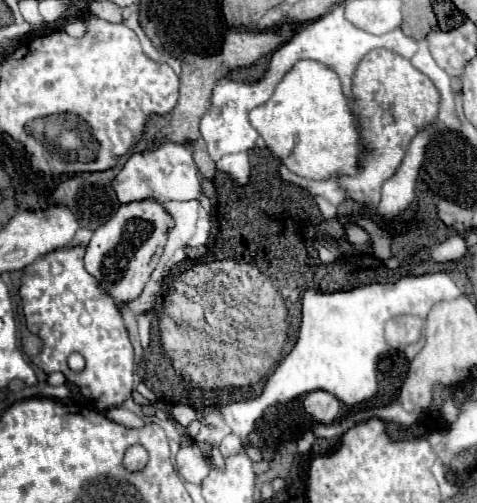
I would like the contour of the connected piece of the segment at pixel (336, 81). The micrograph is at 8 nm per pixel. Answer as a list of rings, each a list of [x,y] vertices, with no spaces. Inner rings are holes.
[[[299,59],[277,83],[271,99],[255,107],[249,113],[249,119],[271,149],[271,153],[279,157],[283,165],[295,175],[325,181],[329,177],[357,175],[357,171],[361,171],[361,157],[367,153],[367,149],[361,139],[359,117],[353,113],[353,99],[343,95],[339,75],[331,67],[325,67],[325,63],[321,61]]]

